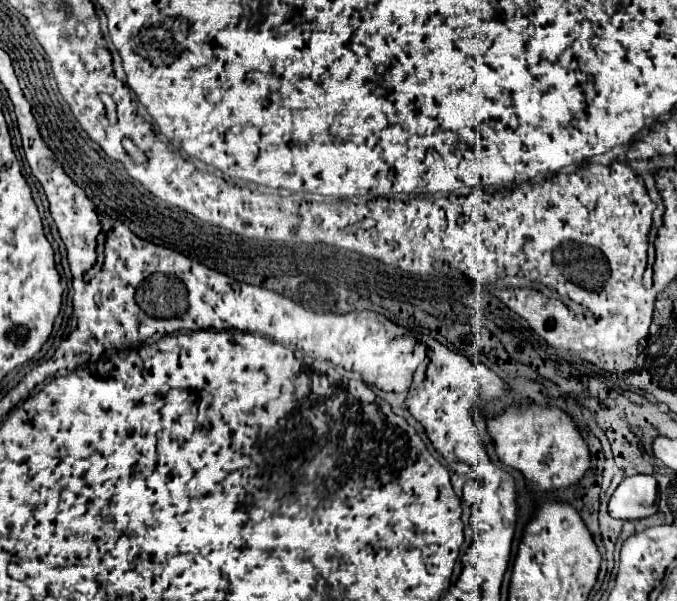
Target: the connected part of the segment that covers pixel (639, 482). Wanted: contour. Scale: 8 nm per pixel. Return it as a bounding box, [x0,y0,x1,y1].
[609,474,657,520]

